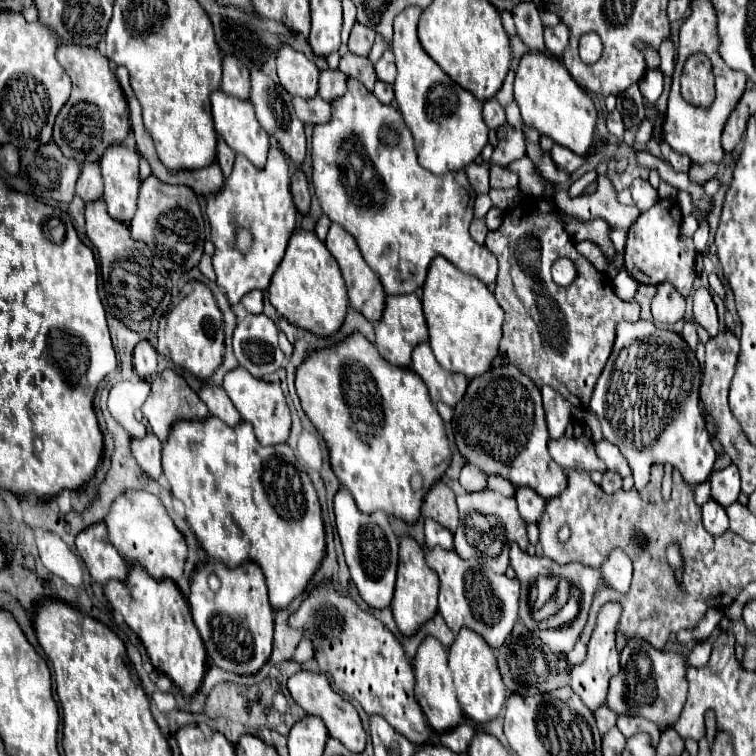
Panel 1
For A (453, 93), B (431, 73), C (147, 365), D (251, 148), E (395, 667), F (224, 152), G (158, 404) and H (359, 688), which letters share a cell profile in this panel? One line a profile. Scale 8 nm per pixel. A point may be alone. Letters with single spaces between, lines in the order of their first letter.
A B
C
D
E H
F
G

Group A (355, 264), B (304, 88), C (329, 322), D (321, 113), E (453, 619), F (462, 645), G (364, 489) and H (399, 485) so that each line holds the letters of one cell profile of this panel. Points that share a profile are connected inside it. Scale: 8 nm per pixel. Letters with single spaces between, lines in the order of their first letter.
A
B
C
D
E
F
G H

